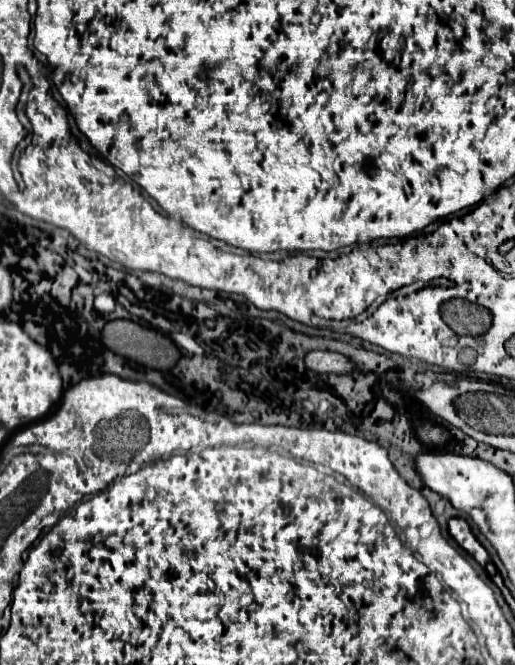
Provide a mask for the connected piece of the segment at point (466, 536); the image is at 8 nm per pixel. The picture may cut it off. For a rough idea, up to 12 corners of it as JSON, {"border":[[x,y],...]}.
{"border":[[452,518],[448,530],[478,564],[490,562],[466,520]]}

